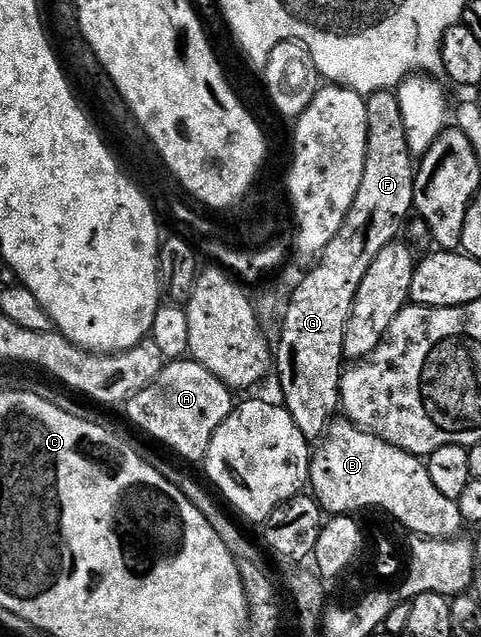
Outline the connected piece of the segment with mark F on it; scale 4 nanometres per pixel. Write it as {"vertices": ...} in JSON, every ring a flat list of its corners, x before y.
{"vertices":[[381,90,366,98,368,108,368,152,364,180,347,218,401,218,407,221,414,210,416,162,406,140,406,129,394,90]]}

